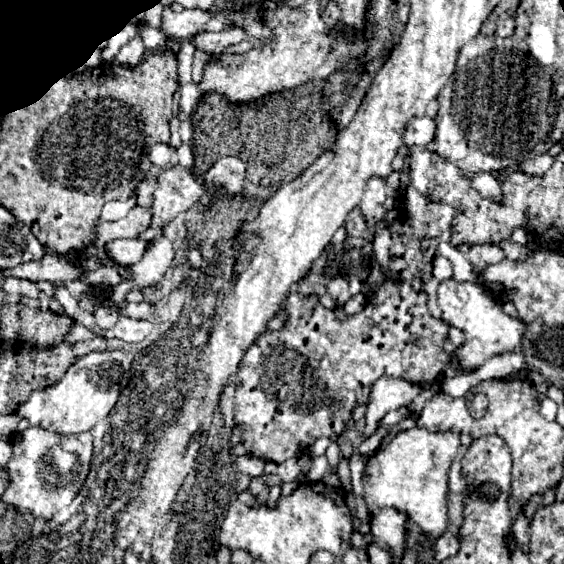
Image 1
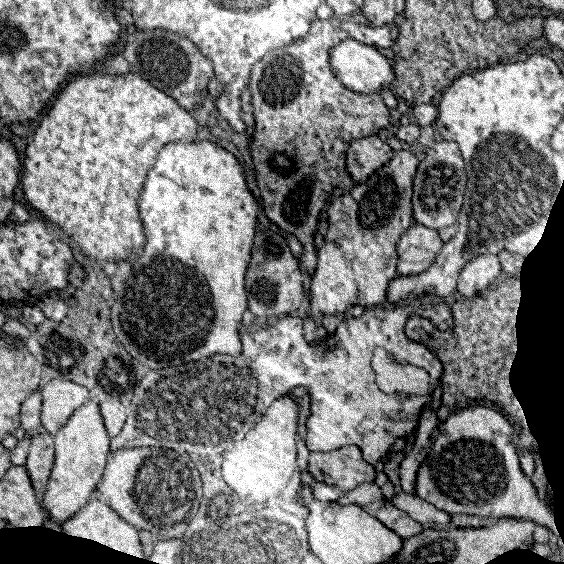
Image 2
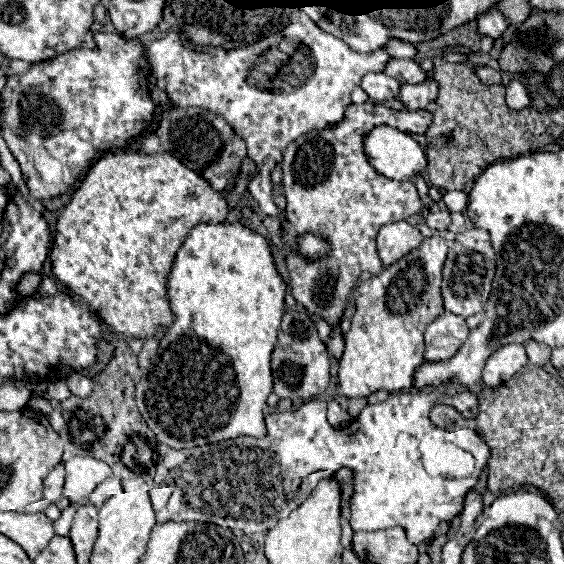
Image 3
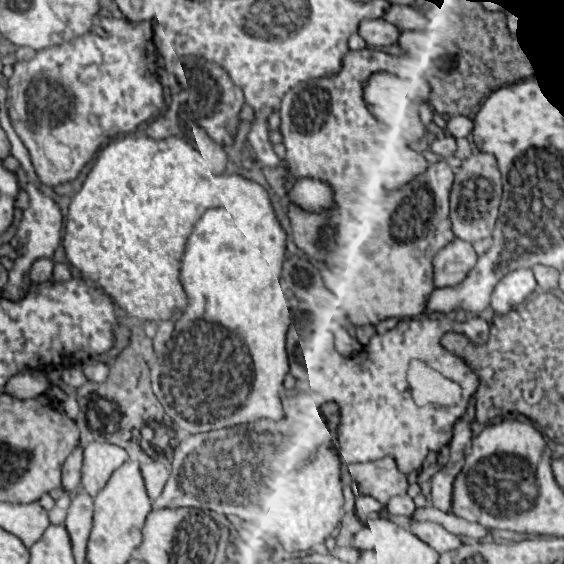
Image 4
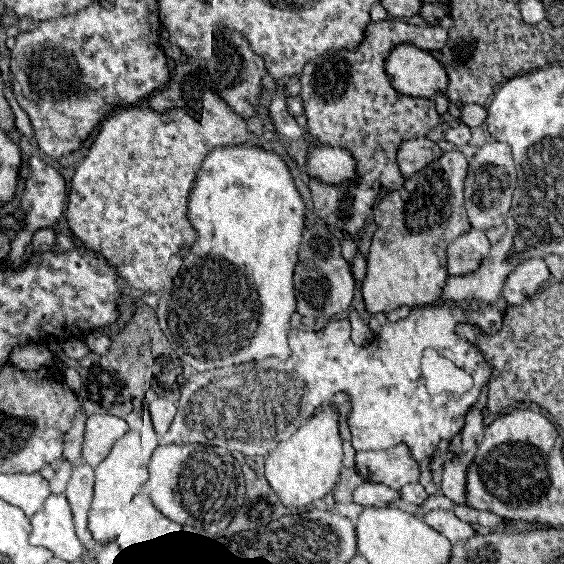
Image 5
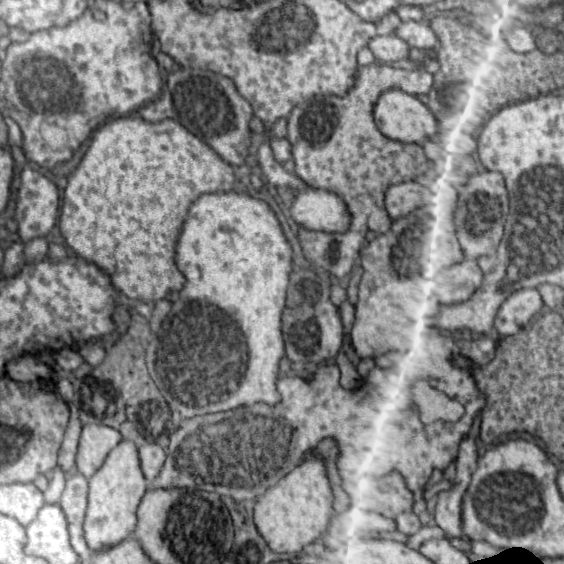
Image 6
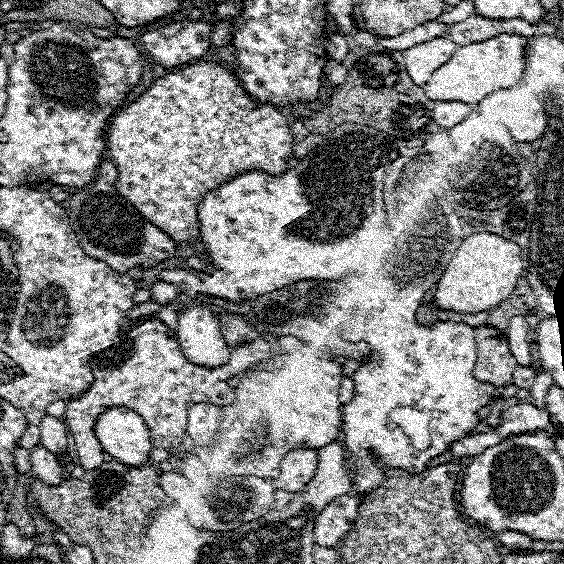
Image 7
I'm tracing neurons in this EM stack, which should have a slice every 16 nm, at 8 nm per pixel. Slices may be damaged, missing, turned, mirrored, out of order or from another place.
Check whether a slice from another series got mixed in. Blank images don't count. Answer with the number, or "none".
1

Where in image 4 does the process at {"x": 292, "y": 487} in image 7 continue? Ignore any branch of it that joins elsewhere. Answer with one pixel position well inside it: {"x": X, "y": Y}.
{"x": 452, "y": 264}

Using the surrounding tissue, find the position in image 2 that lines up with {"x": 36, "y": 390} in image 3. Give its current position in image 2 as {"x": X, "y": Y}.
{"x": 11, "y": 315}

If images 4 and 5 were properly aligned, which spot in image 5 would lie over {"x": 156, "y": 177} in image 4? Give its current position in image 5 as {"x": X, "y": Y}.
{"x": 159, "y": 149}

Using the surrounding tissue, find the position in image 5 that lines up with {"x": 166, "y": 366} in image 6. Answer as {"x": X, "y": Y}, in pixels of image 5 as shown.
{"x": 178, "y": 321}

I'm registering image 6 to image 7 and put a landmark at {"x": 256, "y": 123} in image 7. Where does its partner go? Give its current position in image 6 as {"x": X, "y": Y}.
{"x": 130, "y": 268}

